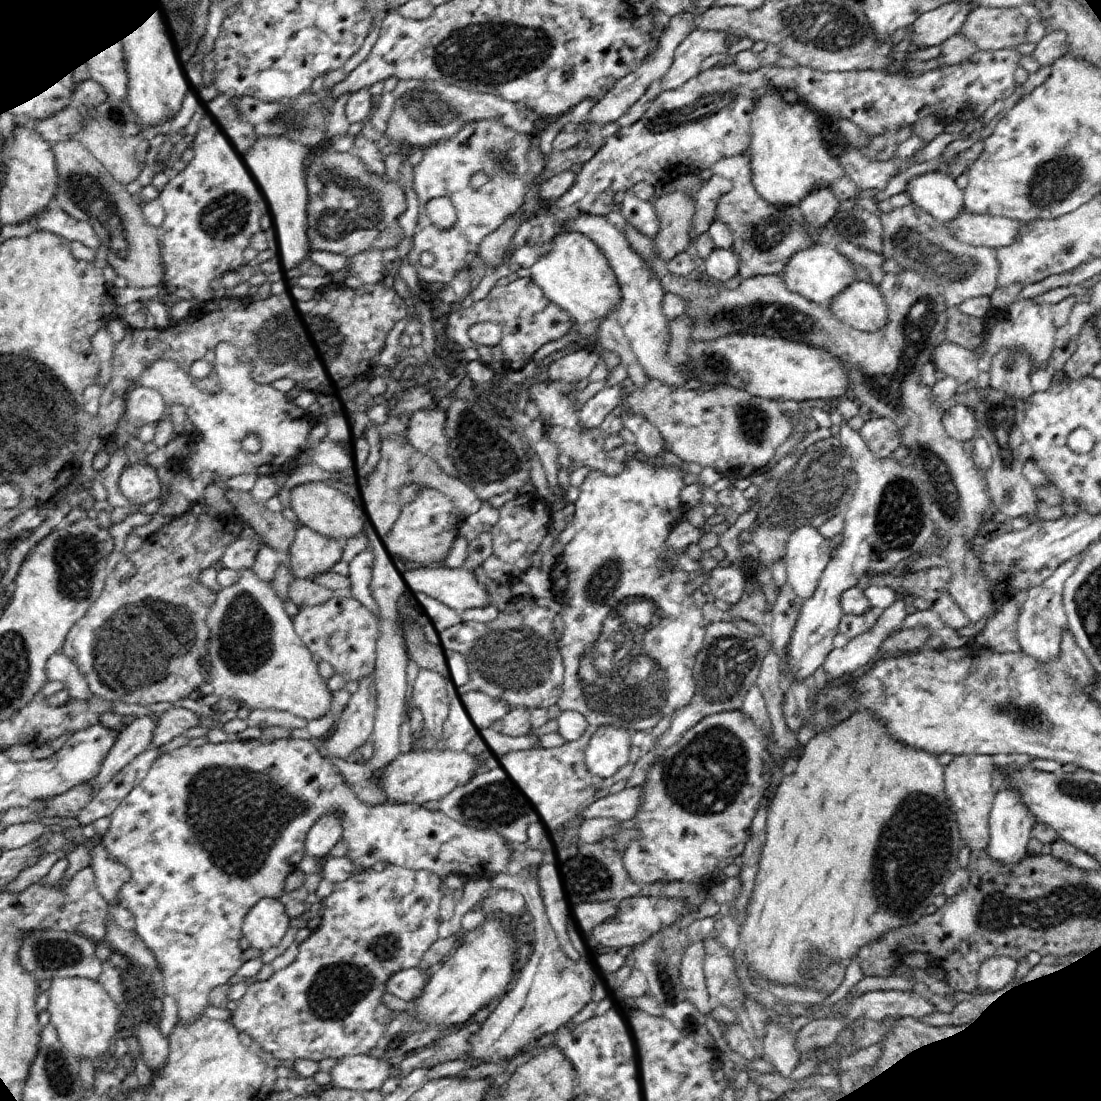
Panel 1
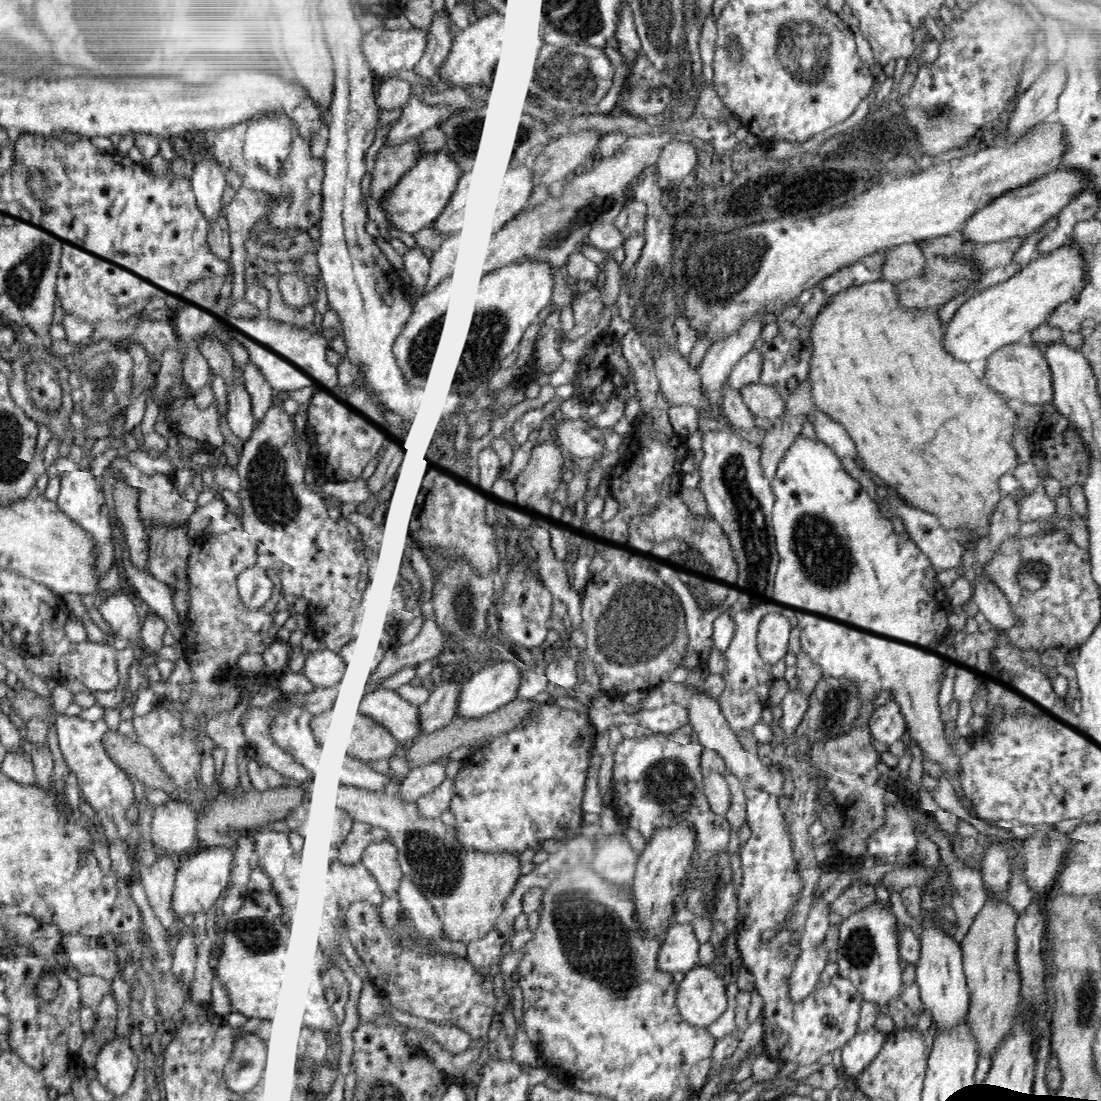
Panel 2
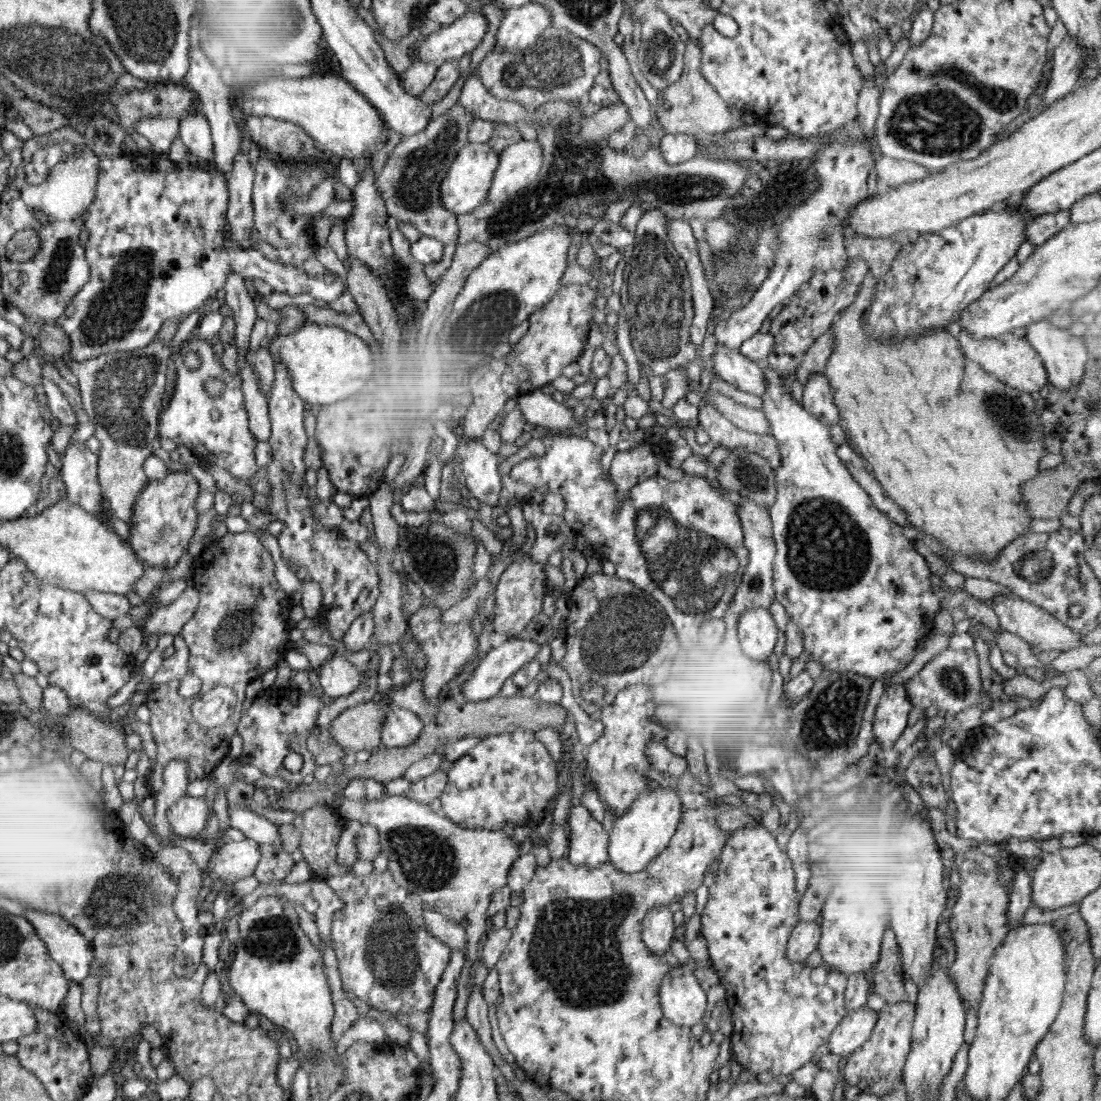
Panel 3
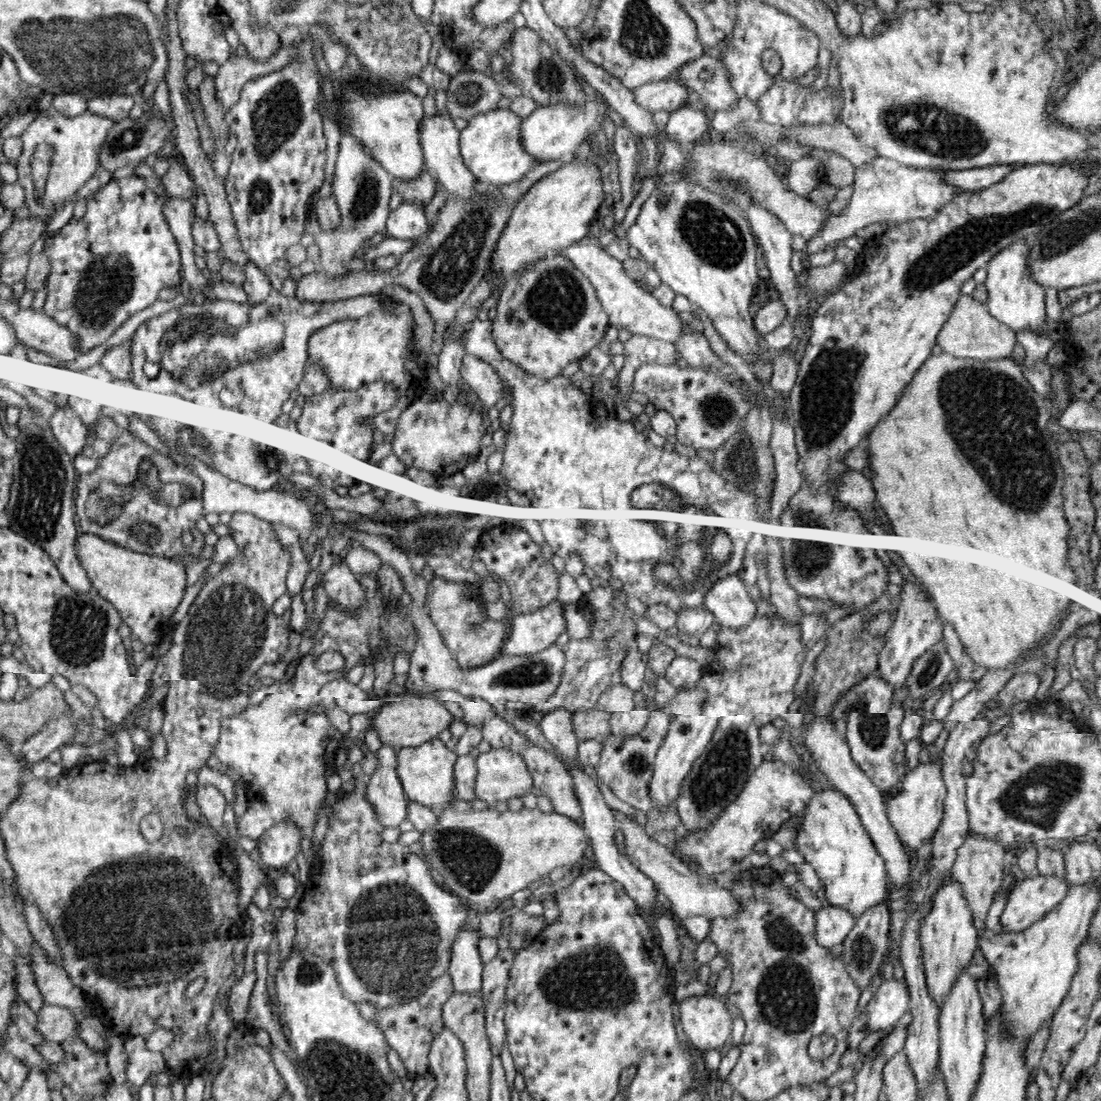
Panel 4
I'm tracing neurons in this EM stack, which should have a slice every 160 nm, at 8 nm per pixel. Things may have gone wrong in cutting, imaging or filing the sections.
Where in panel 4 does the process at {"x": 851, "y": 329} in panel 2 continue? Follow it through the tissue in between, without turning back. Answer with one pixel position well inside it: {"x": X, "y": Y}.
{"x": 972, "y": 481}

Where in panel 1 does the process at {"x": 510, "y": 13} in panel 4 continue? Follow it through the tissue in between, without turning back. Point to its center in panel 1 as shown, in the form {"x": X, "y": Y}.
{"x": 938, "y": 195}

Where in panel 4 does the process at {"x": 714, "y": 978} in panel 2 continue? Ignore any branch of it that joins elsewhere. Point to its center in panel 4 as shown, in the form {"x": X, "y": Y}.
{"x": 708, "y": 1022}

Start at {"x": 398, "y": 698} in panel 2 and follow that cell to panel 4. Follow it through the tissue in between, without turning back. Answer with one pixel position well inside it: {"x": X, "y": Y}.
{"x": 428, "y": 773}

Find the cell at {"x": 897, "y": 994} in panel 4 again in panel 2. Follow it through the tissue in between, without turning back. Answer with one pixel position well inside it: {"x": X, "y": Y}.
{"x": 862, "y": 1048}

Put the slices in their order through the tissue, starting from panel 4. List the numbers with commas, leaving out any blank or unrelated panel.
4, 1, 3, 2

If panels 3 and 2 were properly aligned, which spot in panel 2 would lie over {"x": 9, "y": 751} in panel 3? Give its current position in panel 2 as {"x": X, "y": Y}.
{"x": 5, "y": 749}

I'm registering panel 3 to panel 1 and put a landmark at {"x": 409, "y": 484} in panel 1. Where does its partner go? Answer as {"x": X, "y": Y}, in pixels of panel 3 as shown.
{"x": 416, "y": 618}

